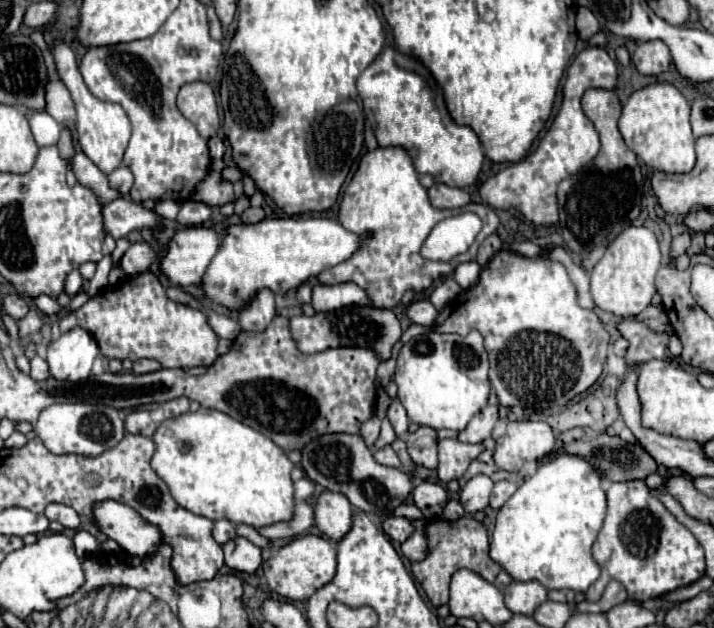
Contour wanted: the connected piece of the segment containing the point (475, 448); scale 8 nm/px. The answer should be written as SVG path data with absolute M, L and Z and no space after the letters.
M439 440L439 480L449 482L461 478L469 464L483 452L483 444L463 444L459 440Z

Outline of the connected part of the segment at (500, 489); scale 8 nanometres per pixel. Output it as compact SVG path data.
M507 480L497 482L495 488L493 488L493 492L491 492L491 508L499 510L499 508L509 500L509 496L511 496L515 490L517 490L517 486L511 484L511 482L507 482Z

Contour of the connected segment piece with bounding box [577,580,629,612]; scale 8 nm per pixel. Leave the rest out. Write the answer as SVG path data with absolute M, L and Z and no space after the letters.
M611 580L607 584L601 600L597 600L597 602L587 602L587 600L579 602L577 604L577 612L609 612L613 606L623 604L627 600L629 600L629 596L627 596L623 584L617 582L617 580Z

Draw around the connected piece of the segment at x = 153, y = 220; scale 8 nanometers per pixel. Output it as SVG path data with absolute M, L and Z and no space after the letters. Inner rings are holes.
M117 198L103 206L105 232L115 240L127 237L135 229L163 230L163 218L155 212L135 204L133 200Z

